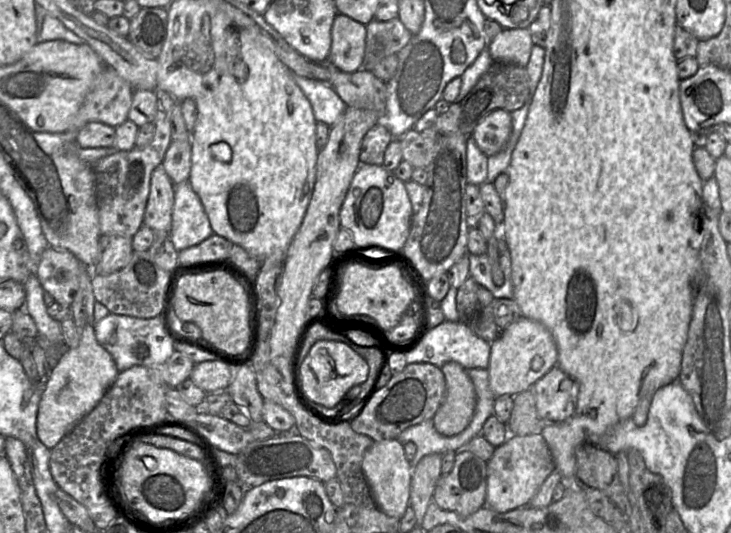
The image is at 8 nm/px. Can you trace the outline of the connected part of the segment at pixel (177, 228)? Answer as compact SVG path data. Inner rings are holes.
M190 182L174 184L170 239L177 252L201 243L213 233L203 204Z

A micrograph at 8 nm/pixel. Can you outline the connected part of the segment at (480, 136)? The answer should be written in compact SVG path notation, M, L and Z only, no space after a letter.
M497 109L489 113L474 128L472 138L486 156L491 156L504 148L511 132L511 113Z

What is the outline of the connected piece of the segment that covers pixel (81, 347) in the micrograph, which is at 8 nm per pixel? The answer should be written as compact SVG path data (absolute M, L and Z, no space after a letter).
M80 263L79 288L70 306L71 317L79 333L79 344L69 348L51 370L38 406L37 435L50 450L98 405L119 373L113 357L95 337L96 300L91 279L92 270Z

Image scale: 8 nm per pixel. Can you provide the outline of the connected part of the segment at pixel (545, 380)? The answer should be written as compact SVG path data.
M554 366L532 388L537 415L542 421L561 422L576 409L579 386L577 381Z

